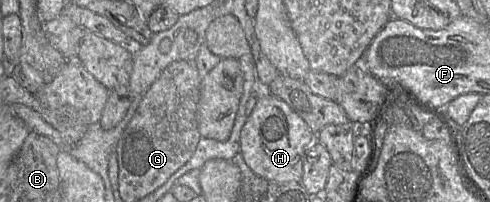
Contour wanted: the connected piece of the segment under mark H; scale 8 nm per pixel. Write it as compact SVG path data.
M257 71L253 91L257 91L258 101L251 114L247 117L240 135L240 152L246 164L256 175L273 182L301 182L303 174L302 156L315 135L300 116L283 100L273 96L269 92L268 86L262 85L257 78Z

